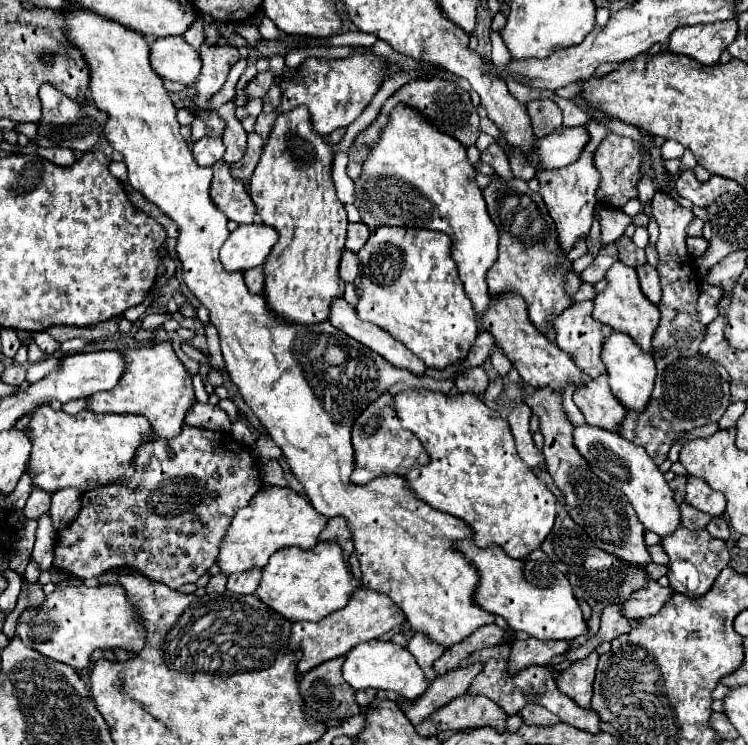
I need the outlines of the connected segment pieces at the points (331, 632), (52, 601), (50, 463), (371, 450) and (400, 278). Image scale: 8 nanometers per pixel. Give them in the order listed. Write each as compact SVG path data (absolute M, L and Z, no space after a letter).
M359 587L351 595L351 601L347 603L347 607L333 611L331 615L327 615L327 619L321 619L319 623L293 623L289 651L303 651L297 671L305 673L323 661L335 659L339 655L347 655L347 651L351 651L357 643L365 643L385 635L387 631L401 625L403 621L405 621L405 615L401 607L397 607L397 603L393 603L389 595L383 595L375 589Z
M97 585L97 587L57 587L47 595L45 603L39 607L37 617L31 623L23 623L17 629L21 641L47 655L55 661L67 663L75 669L85 669L87 659L95 649L127 649L139 653L143 641L147 641L145 623L135 619L135 605L127 599L127 591L119 585Z
M49 405L33 411L29 427L33 431L33 451L29 459L33 485L53 493L63 487L89 491L115 483L121 477L131 477L135 471L133 459L137 449L143 441L147 443L153 437L151 423L143 415L105 415L91 409L69 415L65 411L53 411Z
M383 393L377 401L373 401L353 425L353 447L355 447L355 471L351 475L351 483L363 485L381 475L407 475L411 467L427 465L429 457L423 449L421 441L407 429L401 427L399 417L393 407L393 395Z
M377 227L357 253L357 315L375 323L411 349L427 367L445 369L463 359L477 337L473 305L463 291L457 263L451 259L451 237L415 227Z

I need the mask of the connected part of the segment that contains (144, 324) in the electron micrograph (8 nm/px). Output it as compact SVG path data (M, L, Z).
M168 312L164 314L147 315L141 322L141 329L150 330L159 327L164 321L171 319L172 315Z

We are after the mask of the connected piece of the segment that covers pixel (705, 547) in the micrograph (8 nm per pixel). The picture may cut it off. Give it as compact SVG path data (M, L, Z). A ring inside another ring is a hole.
M679 527L673 535L663 537L661 539L663 549L669 555L669 583L677 593L683 593L687 597L701 597L705 595L713 581L717 579L717 575L729 565L731 557L729 557L729 549L725 545L725 541L711 537L705 529L697 529L697 531L689 531L685 527Z

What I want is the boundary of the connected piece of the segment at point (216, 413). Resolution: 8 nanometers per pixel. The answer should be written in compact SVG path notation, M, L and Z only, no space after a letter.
M195 403L191 407L191 411L187 413L187 417L185 417L185 425L227 433L231 429L231 419L219 405Z

